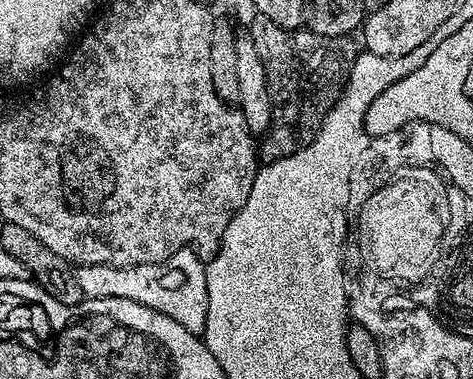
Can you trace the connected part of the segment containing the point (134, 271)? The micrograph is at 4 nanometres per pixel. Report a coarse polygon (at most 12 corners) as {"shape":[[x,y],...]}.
{"shape":[[206,263],[77,266],[86,298],[135,300],[204,335]]}

